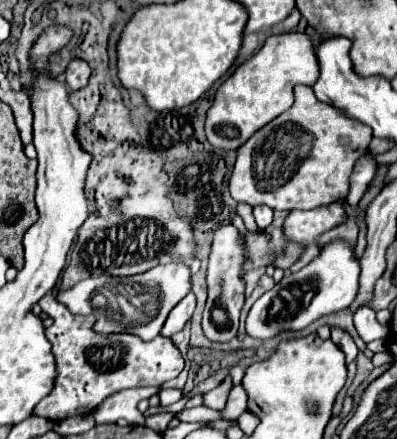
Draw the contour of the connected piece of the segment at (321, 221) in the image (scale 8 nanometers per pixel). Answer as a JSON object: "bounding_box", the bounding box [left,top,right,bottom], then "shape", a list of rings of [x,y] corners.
{"bounding_box":[283,199,347,271],"shape":[[[345,199],[341,201],[335,201],[335,203],[329,203],[329,205],[319,205],[317,209],[309,209],[309,211],[291,211],[287,217],[285,217],[285,223],[283,223],[283,233],[287,239],[293,239],[295,243],[301,243],[305,249],[305,253],[299,257],[297,263],[293,263],[291,271],[297,271],[301,269],[309,259],[311,259],[311,253],[317,251],[317,247],[311,247],[317,243],[317,239],[341,225],[347,221],[347,211],[345,211]]]}

